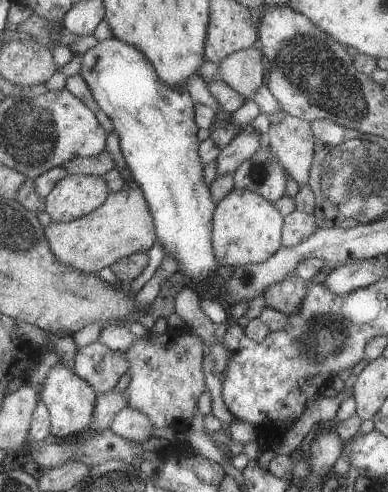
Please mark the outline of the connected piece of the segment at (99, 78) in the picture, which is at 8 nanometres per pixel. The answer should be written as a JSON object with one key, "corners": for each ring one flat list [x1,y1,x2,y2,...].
{"corners":[[101,40,94,48,89,48,81,56,80,76,87,82,97,105,115,125,120,139,120,150,135,184,143,192,149,206,156,233,166,254,173,255,179,262,180,270,195,284,203,284,219,262,212,246,212,217,215,202,210,194,210,186,204,182,203,170,198,149,198,127,195,123,195,104,185,86,177,89,165,85,156,74,149,60,137,49,121,40]]}

